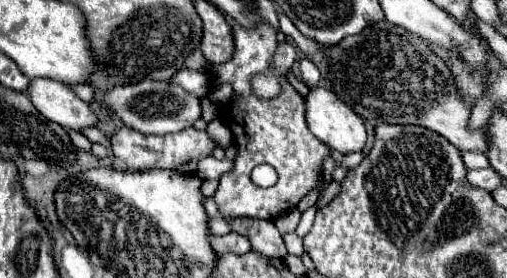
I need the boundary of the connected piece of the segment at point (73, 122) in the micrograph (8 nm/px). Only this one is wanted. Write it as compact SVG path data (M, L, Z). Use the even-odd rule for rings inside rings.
M34 79L28 87L30 99L46 119L74 131L82 131L86 127L98 127L98 113L82 101L68 85L58 83L54 79Z

